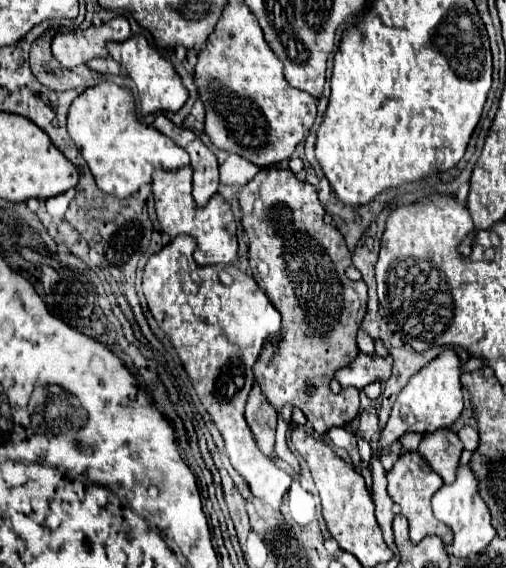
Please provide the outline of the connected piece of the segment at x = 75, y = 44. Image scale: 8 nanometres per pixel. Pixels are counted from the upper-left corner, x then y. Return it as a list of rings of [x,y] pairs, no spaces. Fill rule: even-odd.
[[[115,17],[101,27],[89,27],[81,33],[65,33],[53,39],[53,57],[65,67],[73,69],[77,65],[89,65],[89,69],[97,73],[107,73],[107,43],[109,41],[125,41],[131,35],[129,21],[125,17]]]

